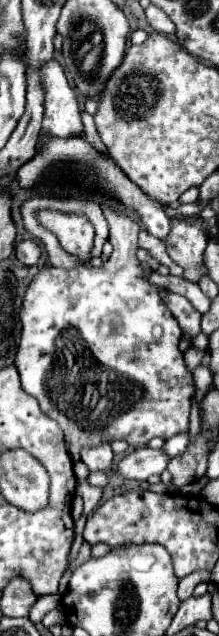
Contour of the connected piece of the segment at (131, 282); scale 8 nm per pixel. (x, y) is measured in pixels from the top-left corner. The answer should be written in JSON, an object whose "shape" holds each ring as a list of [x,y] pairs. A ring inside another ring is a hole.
{"shape":[[[102,206],[104,218],[108,220],[108,228],[110,228],[110,236],[108,242],[114,244],[114,252],[110,256],[110,260],[102,266],[102,268],[72,268],[72,270],[64,270],[64,268],[44,268],[40,270],[26,296],[24,296],[24,306],[20,312],[20,320],[22,320],[22,340],[20,340],[20,348],[16,354],[16,368],[20,372],[20,380],[22,380],[22,388],[24,392],[28,392],[30,396],[34,396],[40,404],[40,410],[58,422],[58,426],[64,432],[64,444],[66,450],[72,458],[72,462],[80,462],[80,452],[82,448],[92,448],[92,446],[100,446],[106,442],[114,442],[114,440],[126,440],[130,446],[140,448],[146,446],[154,436],[160,436],[164,440],[168,440],[170,436],[188,430],[188,414],[190,414],[190,406],[192,406],[192,396],[194,396],[194,382],[192,382],[192,374],[186,370],[182,352],[178,348],[180,344],[180,328],[176,324],[176,318],[172,316],[172,312],[168,312],[166,304],[160,300],[158,296],[158,286],[152,286],[148,282],[142,280],[142,276],[146,272],[140,270],[138,260],[136,260],[136,238],[138,238],[138,222],[126,212],[126,210],[116,210],[112,206]]]}

